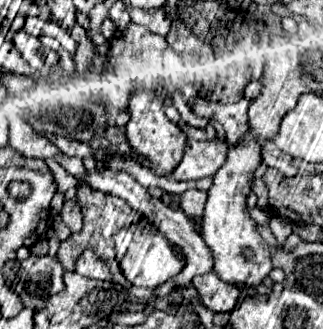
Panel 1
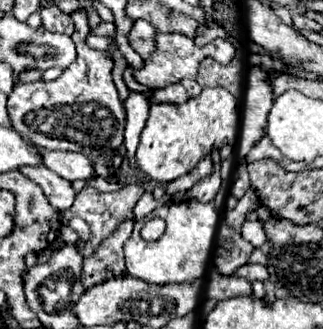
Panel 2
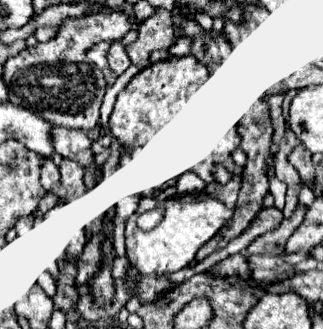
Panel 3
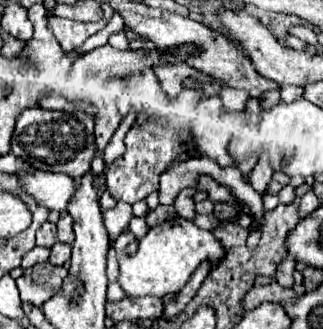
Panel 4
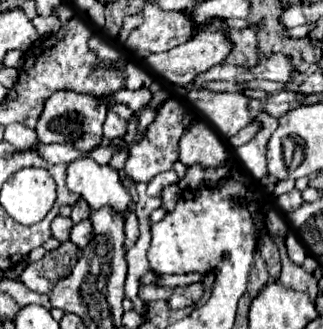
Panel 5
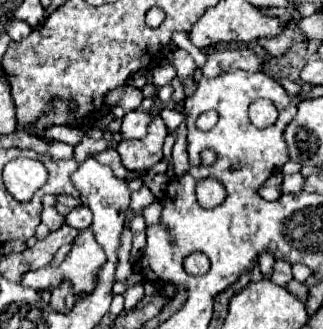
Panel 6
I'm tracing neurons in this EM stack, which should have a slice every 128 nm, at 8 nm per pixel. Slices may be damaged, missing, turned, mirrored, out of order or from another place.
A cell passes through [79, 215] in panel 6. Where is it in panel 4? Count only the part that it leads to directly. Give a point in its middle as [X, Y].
[61, 254]

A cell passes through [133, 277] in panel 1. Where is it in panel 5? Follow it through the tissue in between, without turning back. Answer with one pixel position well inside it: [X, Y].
[215, 230]

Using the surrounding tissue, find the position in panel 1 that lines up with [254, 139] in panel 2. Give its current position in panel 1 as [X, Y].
[274, 142]

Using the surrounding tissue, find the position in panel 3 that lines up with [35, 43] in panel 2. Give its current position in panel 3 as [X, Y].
[11, 6]

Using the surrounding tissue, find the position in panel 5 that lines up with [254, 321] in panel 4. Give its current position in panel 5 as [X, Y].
[270, 306]

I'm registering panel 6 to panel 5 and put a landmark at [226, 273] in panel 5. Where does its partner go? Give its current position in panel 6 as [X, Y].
[209, 276]

